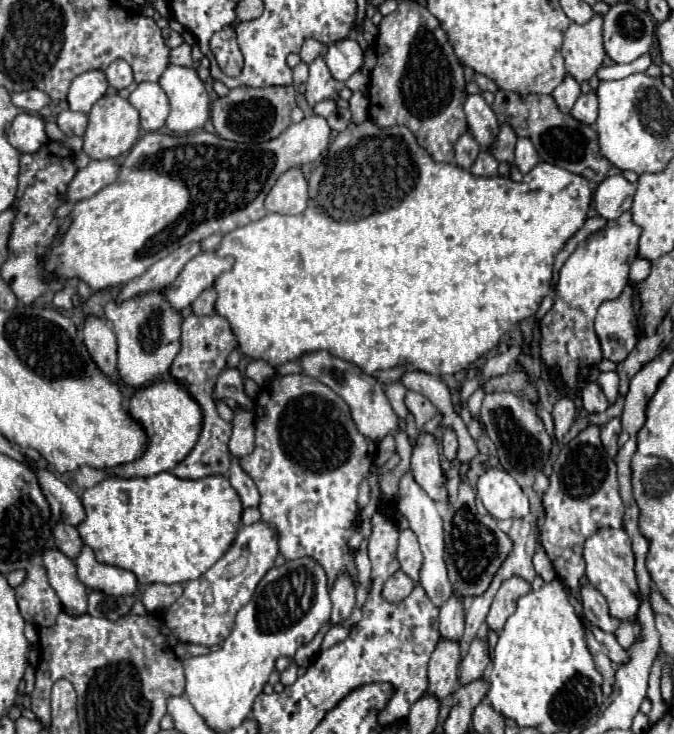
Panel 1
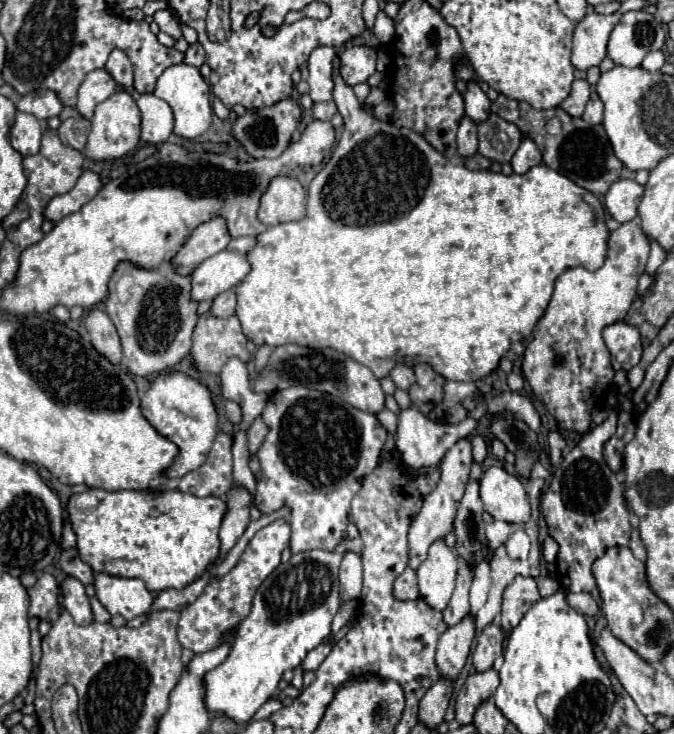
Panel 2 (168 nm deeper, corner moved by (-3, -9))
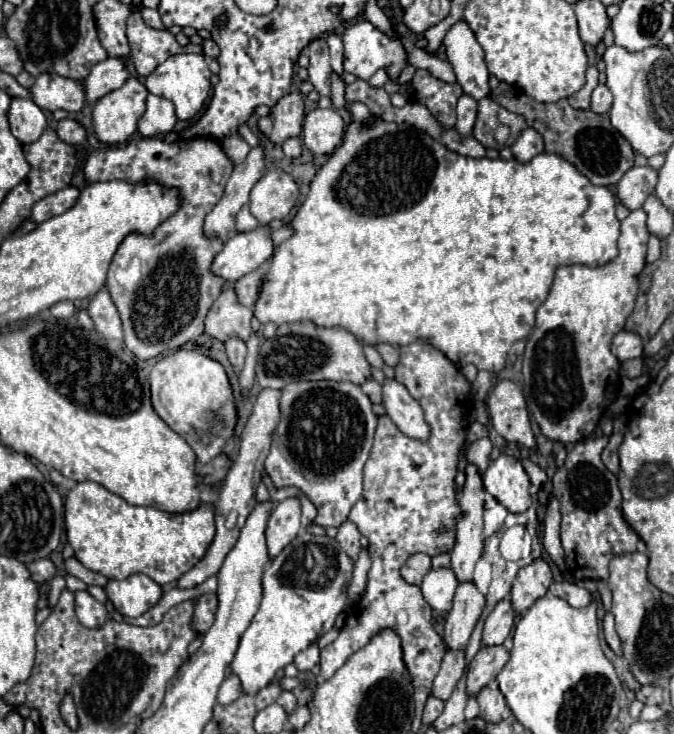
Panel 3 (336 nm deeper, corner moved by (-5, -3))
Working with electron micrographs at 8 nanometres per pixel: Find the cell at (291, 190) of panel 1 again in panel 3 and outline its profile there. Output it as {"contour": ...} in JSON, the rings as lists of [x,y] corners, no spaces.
{"contour":[[[284,171],[266,173],[250,191],[250,213],[268,225],[272,219],[286,219],[290,209],[296,205],[298,185]]]}

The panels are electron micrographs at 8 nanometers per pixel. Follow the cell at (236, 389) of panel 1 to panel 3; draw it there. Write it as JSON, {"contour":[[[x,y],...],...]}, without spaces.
{"contour":[[[230,337],[224,345],[226,345],[226,353],[228,353],[228,359],[230,359],[234,371],[240,373],[244,359],[246,359],[246,343],[238,337]]]}

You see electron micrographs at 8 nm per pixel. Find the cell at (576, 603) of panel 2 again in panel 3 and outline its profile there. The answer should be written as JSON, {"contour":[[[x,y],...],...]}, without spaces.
{"contour":[[[568,581],[552,583],[548,591],[550,591],[550,595],[566,599],[572,607],[586,607],[592,601],[592,595],[590,595],[588,589],[584,589],[584,587],[576,585],[576,583],[568,583]]]}

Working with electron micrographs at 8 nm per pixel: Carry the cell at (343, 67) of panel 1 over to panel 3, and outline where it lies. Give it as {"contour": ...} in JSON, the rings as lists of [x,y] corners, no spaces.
{"contour":[[[358,21],[358,23],[352,23],[346,27],[342,41],[344,41],[344,71],[352,73],[358,79],[368,81],[378,69],[384,69],[388,73],[390,81],[396,81],[400,77],[402,69],[408,65],[406,49],[404,49],[402,41],[398,39],[396,31],[390,37],[390,35],[382,33],[380,29],[376,29],[372,23]]]}

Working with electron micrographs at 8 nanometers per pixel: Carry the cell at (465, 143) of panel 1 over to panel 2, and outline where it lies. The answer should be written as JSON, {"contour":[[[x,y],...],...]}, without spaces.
{"contour":[[[464,117],[460,121],[458,129],[458,155],[460,157],[472,157],[478,153],[478,135],[476,135],[476,125]]]}

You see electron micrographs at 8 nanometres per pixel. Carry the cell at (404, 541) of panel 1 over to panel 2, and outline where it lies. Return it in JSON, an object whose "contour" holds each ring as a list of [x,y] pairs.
{"contour":[[[463,438],[442,459],[442,463],[440,463],[440,481],[436,483],[436,489],[428,497],[424,497],[422,509],[410,525],[410,531],[408,531],[408,547],[410,547],[408,567],[410,569],[418,569],[418,565],[426,559],[426,553],[428,553],[428,547],[430,547],[432,541],[442,539],[442,537],[446,537],[446,533],[452,531],[452,521],[456,517],[458,503],[460,503],[464,487],[468,483],[470,465],[472,465],[472,445],[469,440]]]}

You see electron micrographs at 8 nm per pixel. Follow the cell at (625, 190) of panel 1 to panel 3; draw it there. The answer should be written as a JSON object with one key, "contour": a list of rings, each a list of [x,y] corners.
{"contour":[[[650,165],[644,167],[632,167],[624,173],[624,177],[618,183],[618,197],[620,201],[630,209],[640,209],[646,201],[646,197],[654,191],[658,183],[658,171]]]}

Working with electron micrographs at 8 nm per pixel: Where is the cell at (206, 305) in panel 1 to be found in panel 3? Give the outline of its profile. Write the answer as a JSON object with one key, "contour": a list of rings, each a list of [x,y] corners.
{"contour":[[[256,269],[248,275],[244,275],[242,279],[236,281],[234,289],[236,289],[236,295],[238,295],[238,301],[246,307],[254,307],[254,303],[258,301],[258,295],[260,295],[260,287],[264,283],[264,277],[266,277],[266,271],[264,269]]]}

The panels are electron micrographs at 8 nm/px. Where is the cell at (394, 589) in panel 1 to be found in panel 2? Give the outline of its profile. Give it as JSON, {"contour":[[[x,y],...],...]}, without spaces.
{"contour":[[[406,569],[396,581],[394,581],[394,597],[398,601],[414,601],[420,597],[418,583],[416,583],[416,571]]]}

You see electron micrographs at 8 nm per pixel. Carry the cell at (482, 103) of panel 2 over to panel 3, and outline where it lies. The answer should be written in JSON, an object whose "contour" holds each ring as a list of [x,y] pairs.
{"contour":[[[466,21],[454,23],[444,37],[446,59],[452,65],[464,93],[482,99],[490,93],[484,51]]]}

